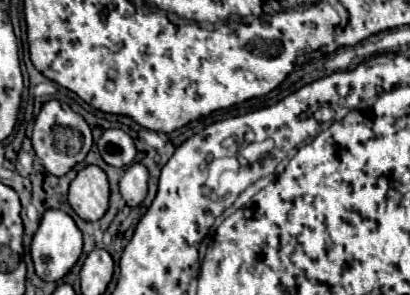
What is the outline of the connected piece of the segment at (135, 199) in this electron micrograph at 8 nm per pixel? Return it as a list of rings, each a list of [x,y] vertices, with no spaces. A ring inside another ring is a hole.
[[[142,163],[126,167],[124,177],[120,179],[120,193],[130,207],[136,207],[144,201],[148,193],[148,169]]]

